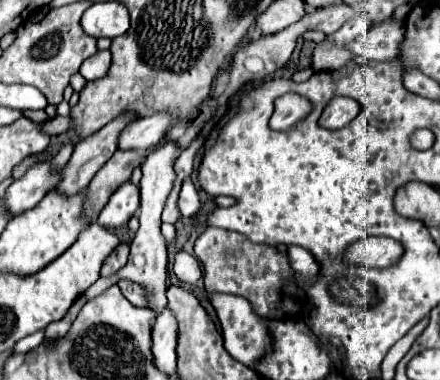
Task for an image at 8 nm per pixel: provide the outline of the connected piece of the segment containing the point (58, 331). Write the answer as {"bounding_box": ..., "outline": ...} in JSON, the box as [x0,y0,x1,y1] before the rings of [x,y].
{"bounding_box":[45,297,85,341],"outline":[[[79,297],[79,299],[71,305],[71,309],[67,311],[67,315],[65,315],[63,319],[59,319],[59,321],[51,323],[51,325],[49,325],[49,329],[45,329],[45,333],[47,333],[47,335],[45,335],[45,339],[47,339],[47,341],[51,341],[51,339],[59,339],[59,337],[63,337],[63,335],[67,333],[67,329],[71,327],[71,323],[75,321],[75,317],[77,317],[79,309],[83,307],[83,303],[85,303],[85,301]]]}

